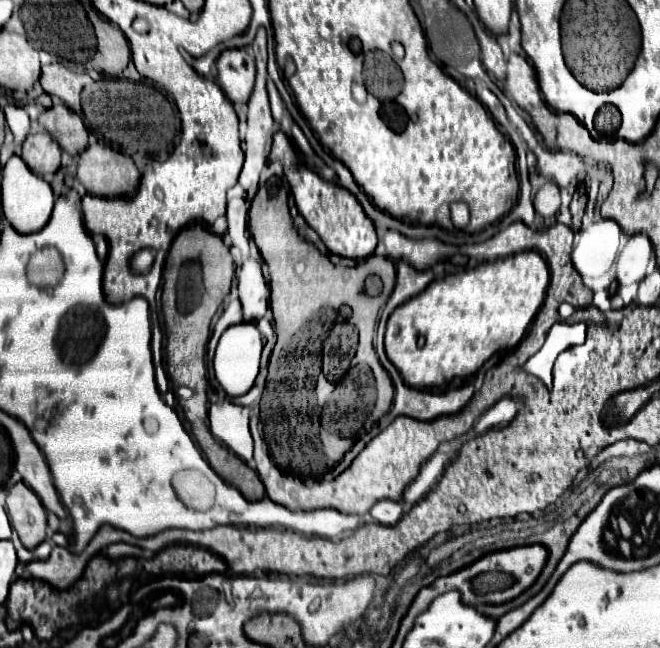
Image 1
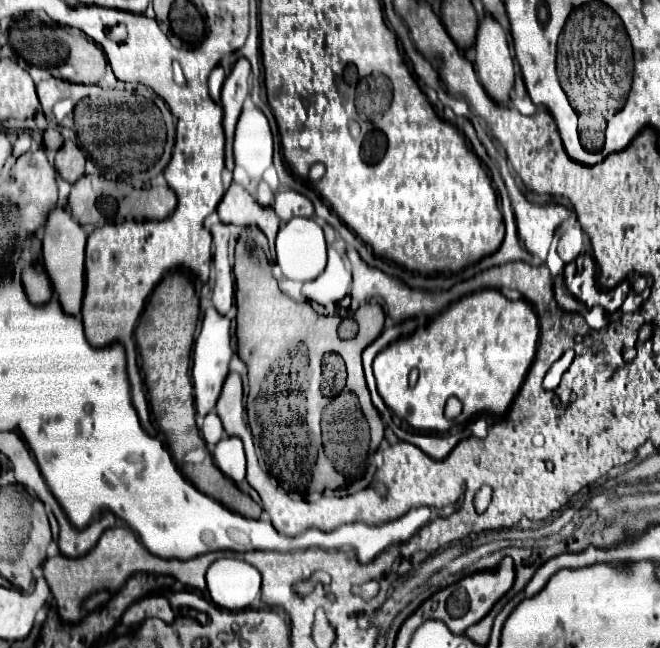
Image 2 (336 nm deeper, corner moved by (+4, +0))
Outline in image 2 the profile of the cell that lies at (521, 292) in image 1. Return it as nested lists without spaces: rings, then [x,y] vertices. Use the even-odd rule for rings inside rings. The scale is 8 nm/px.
[[[495,289],[475,291],[471,295],[461,297],[459,301],[453,301],[443,313],[433,317],[427,325],[419,327],[409,337],[399,337],[399,341],[393,341],[375,357],[373,371],[377,379],[377,391],[397,417],[403,417],[411,427],[429,433],[445,433],[453,427],[453,423],[447,421],[443,415],[445,401],[451,395],[455,395],[463,403],[463,411],[455,419],[455,423],[465,423],[481,411],[503,415],[509,409],[513,397],[517,395],[527,375],[527,369],[531,367],[537,349],[537,337],[539,319],[529,301],[525,299],[511,301]],[[411,369],[419,369],[419,379],[415,387],[409,387]]]

